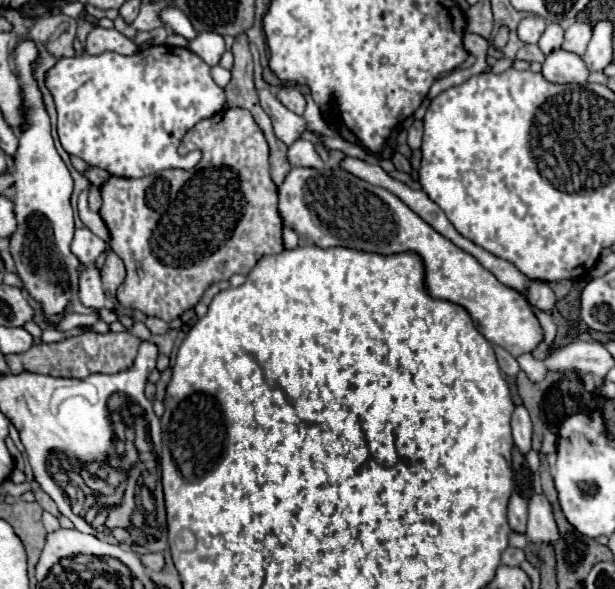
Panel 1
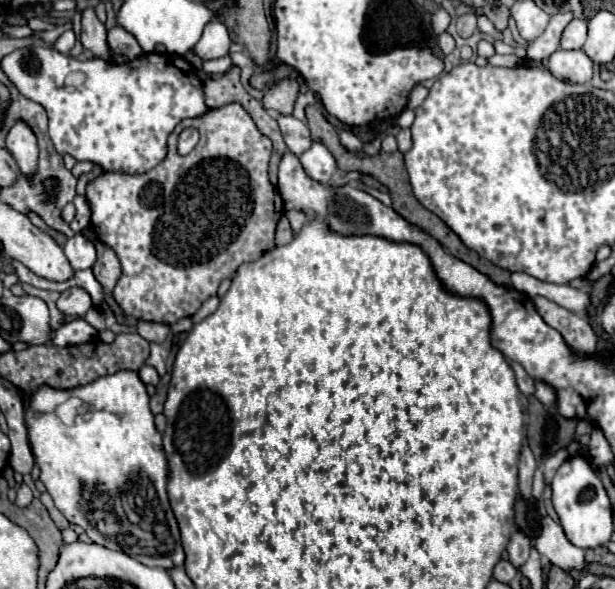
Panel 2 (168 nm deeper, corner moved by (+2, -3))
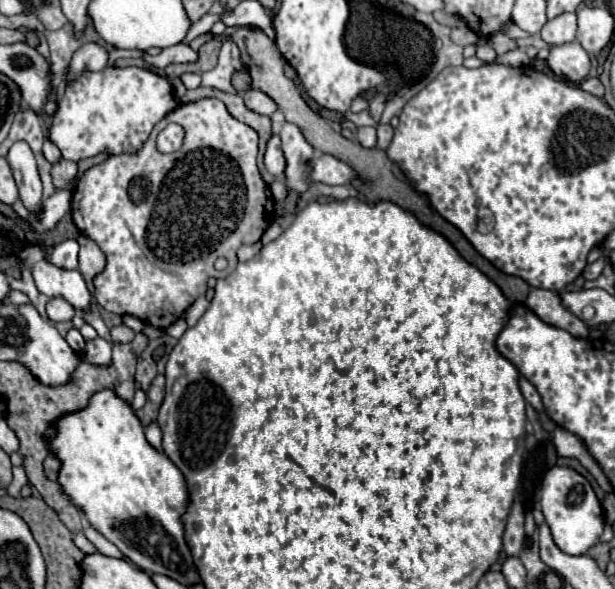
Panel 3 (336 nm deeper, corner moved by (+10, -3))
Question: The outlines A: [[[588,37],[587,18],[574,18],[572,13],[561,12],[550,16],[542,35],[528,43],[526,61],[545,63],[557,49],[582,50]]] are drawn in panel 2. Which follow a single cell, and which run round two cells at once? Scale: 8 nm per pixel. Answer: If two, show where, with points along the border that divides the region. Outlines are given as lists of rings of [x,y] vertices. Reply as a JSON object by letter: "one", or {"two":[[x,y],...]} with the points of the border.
{"A":{"two":[[573,17],[562,31],[559,42],[560,47]]}}

